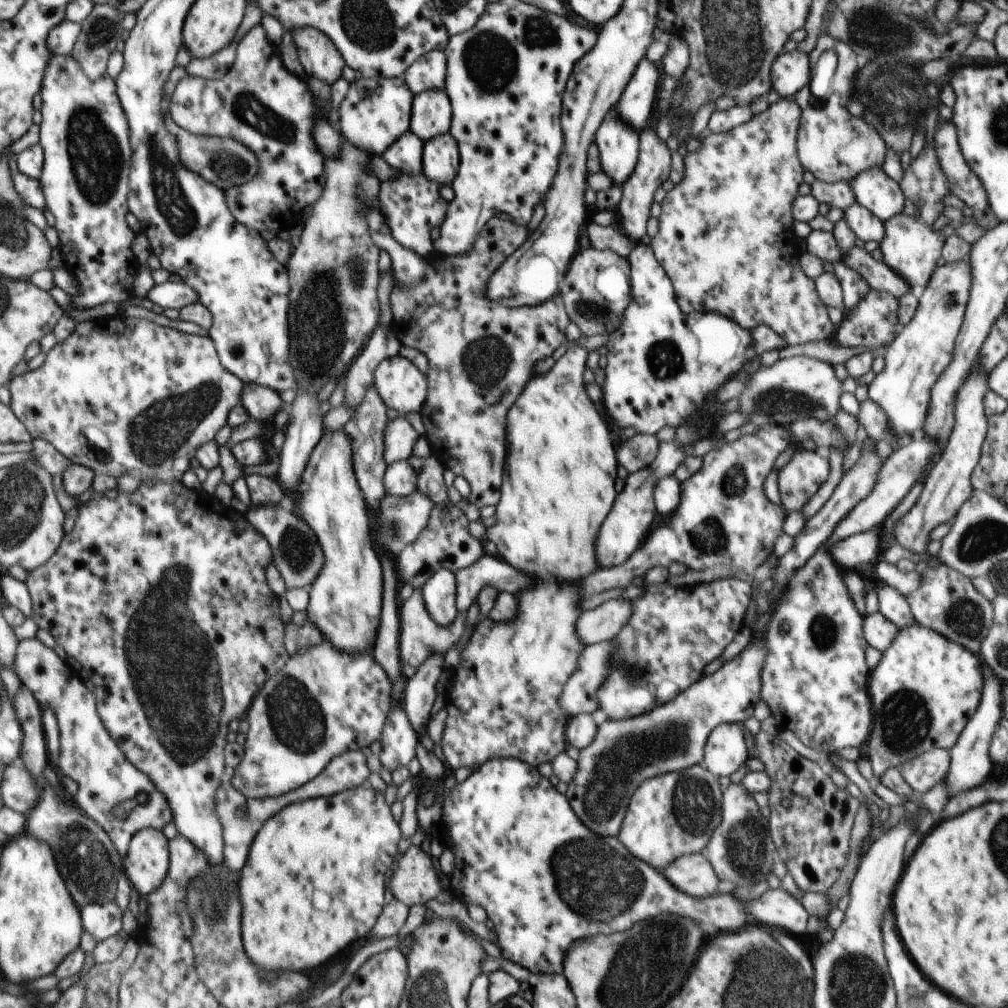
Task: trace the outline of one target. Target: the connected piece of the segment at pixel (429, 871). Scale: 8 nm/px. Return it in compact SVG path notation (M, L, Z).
M411 845L398 857L398 867L389 883L394 898L408 907L424 904L445 891L430 854L421 847Z

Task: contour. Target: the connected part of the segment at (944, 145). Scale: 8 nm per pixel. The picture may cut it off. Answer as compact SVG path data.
M939 122L933 140L938 164L942 166L942 172L946 174L946 178L950 182L950 194L958 196L962 202L966 203L966 206L972 208L972 217L976 220L976 224L980 224L980 228L988 231L993 229L999 223L999 220L988 204L988 196L986 196L982 182L980 182L974 170L970 170L970 166L966 164L964 154L960 150L956 127L951 122L946 122L946 124Z

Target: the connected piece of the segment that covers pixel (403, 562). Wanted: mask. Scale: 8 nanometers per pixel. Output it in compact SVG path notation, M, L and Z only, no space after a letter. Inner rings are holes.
M435 504L430 512L426 528L420 531L420 536L405 546L396 559L396 574L400 584L410 584L412 588L422 588L437 570L446 569L453 573L470 566L482 555L486 554L482 541L476 540L468 528L469 520L464 511L451 504Z

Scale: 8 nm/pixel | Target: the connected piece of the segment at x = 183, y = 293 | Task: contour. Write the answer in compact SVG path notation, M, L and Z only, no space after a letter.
M172 280L155 284L154 288L148 292L147 299L152 304L158 304L160 308L177 308L178 310L200 302L198 292L194 288L190 288L184 281L172 282Z

